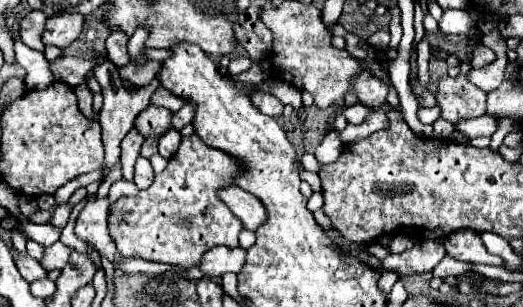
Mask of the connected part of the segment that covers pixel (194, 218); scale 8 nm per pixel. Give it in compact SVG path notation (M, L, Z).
M197 133L183 137L179 151L169 159L165 171L155 175L151 187L139 191L135 197L121 197L111 205L109 231L119 253L125 257L195 267L209 247L237 247L243 225L219 199L219 191L231 187L241 171L243 165L239 159L209 147Z

